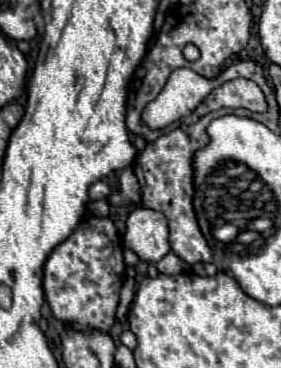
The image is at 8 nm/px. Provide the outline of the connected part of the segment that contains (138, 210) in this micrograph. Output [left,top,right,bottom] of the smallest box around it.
[125,205,171,261]

